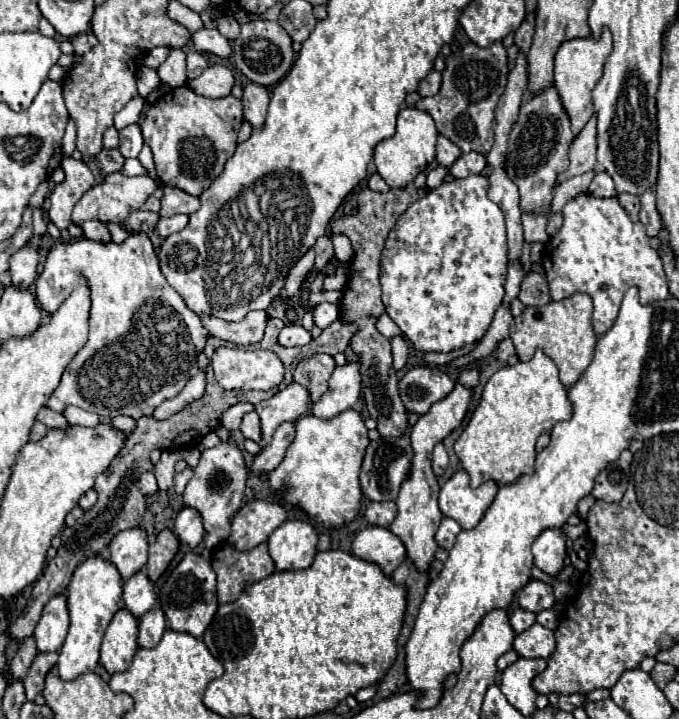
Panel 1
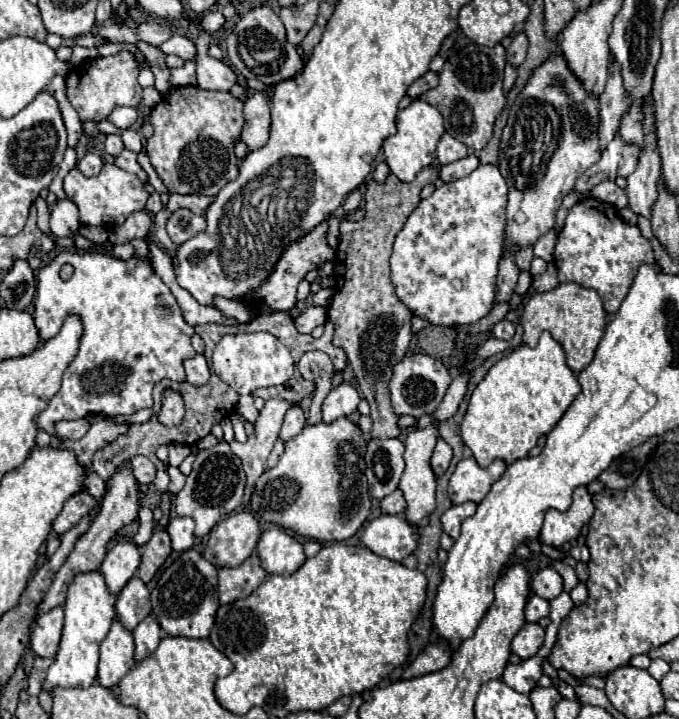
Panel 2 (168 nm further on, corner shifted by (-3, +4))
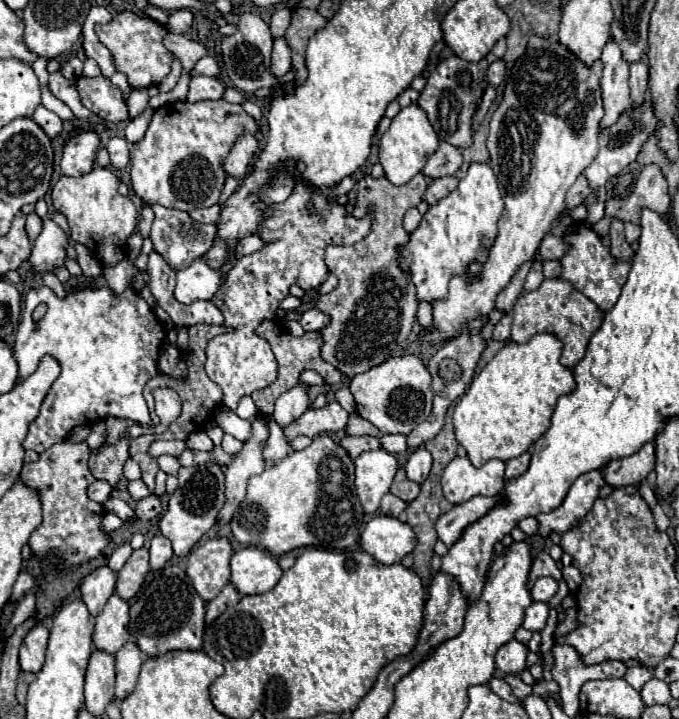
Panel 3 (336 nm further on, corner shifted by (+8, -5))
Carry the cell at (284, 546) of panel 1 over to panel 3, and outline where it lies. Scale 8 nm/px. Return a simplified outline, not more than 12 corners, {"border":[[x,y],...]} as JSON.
{"border":[[257,547],[231,559],[241,595],[271,591],[283,575],[277,559]]}

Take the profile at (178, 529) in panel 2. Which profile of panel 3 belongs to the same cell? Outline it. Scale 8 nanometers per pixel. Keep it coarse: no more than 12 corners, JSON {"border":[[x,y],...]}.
{"border":[[161,533],[151,539],[151,569],[161,569],[173,547]]}

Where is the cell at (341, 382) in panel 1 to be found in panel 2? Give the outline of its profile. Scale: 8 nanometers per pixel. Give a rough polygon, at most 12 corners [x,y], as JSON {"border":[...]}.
{"border":[[340,384],[322,402],[322,422],[356,412],[360,394]]}

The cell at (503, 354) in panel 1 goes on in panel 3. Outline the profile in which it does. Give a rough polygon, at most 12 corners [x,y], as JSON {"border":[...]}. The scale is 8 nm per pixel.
{"border":[[511,315],[495,325],[491,339],[507,341],[511,335]]}

